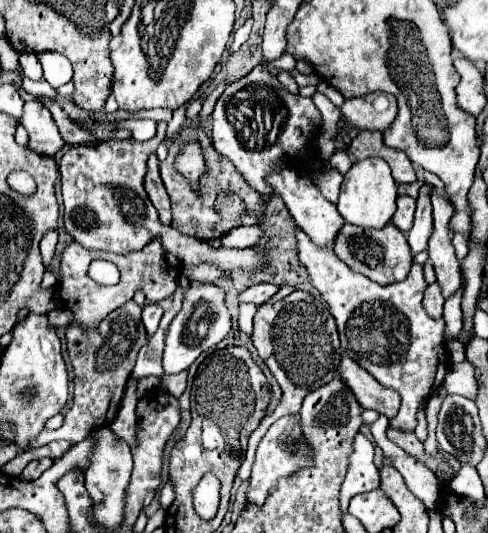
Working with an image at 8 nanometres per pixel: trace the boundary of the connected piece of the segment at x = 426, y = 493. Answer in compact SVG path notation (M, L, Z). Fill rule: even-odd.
M380 414L374 424L370 424L376 444L382 448L384 456L392 458L394 468L404 476L410 491L424 502L428 510L436 509L441 501L443 490L434 472L424 464L420 464L414 456L402 452L396 444L392 444L386 438L386 428L388 428L388 418L384 414Z

